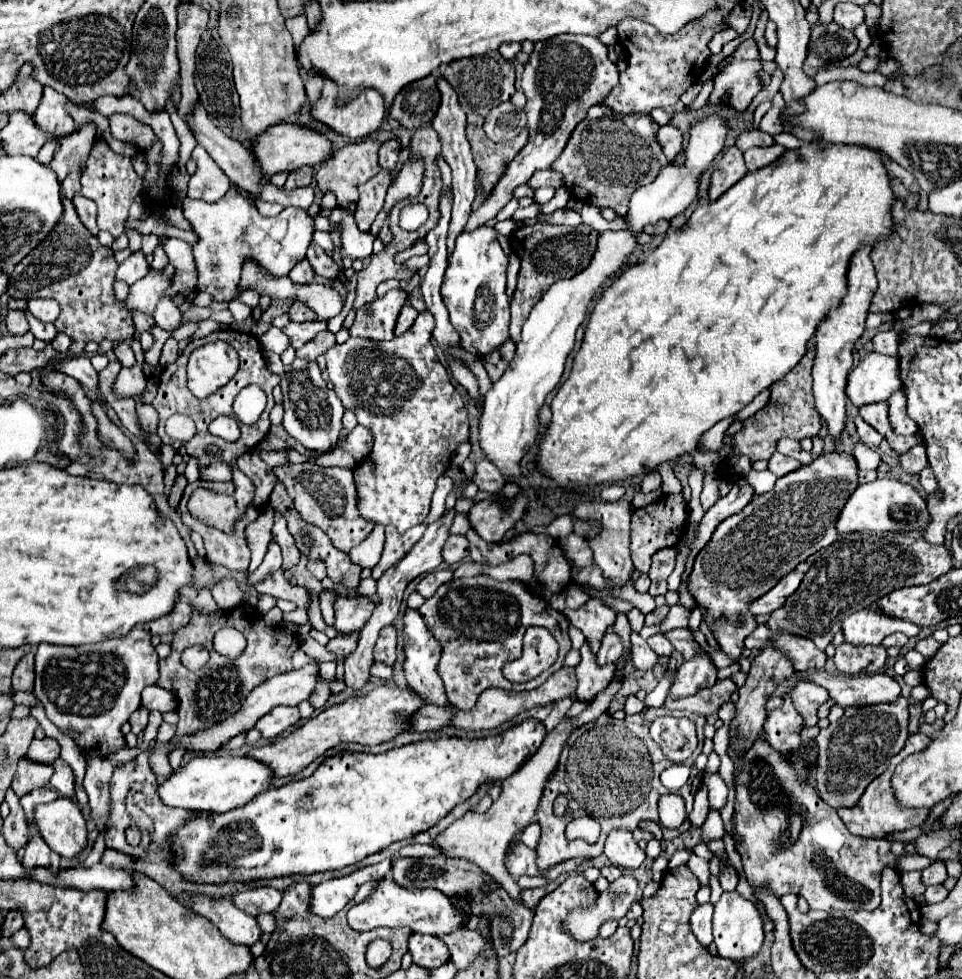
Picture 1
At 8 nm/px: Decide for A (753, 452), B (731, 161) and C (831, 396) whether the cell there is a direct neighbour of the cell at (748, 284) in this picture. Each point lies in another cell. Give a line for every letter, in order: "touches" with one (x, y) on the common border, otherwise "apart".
A: touches (795, 365)
B: touches (730, 188)
C: touches (845, 286)

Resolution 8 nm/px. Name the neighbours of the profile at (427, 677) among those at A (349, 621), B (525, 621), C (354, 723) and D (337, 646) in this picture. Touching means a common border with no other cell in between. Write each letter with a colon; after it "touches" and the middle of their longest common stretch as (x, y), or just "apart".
A: apart
B: touches (439, 655)
C: touches (418, 695)
D: apart

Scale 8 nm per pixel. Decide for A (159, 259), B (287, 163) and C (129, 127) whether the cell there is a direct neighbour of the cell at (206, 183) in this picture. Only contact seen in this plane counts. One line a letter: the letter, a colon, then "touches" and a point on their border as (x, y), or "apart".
A: apart
B: apart
C: apart

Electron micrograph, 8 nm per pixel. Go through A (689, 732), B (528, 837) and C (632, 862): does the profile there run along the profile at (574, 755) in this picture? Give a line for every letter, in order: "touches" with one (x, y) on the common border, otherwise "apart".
A: touches (672, 717)
B: touches (540, 834)
C: touches (617, 828)

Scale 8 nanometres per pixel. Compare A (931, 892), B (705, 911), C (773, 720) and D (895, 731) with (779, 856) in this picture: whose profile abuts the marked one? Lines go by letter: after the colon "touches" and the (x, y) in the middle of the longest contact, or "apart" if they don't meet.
A: apart
B: apart
C: touches (774, 748)
D: touches (823, 799)

